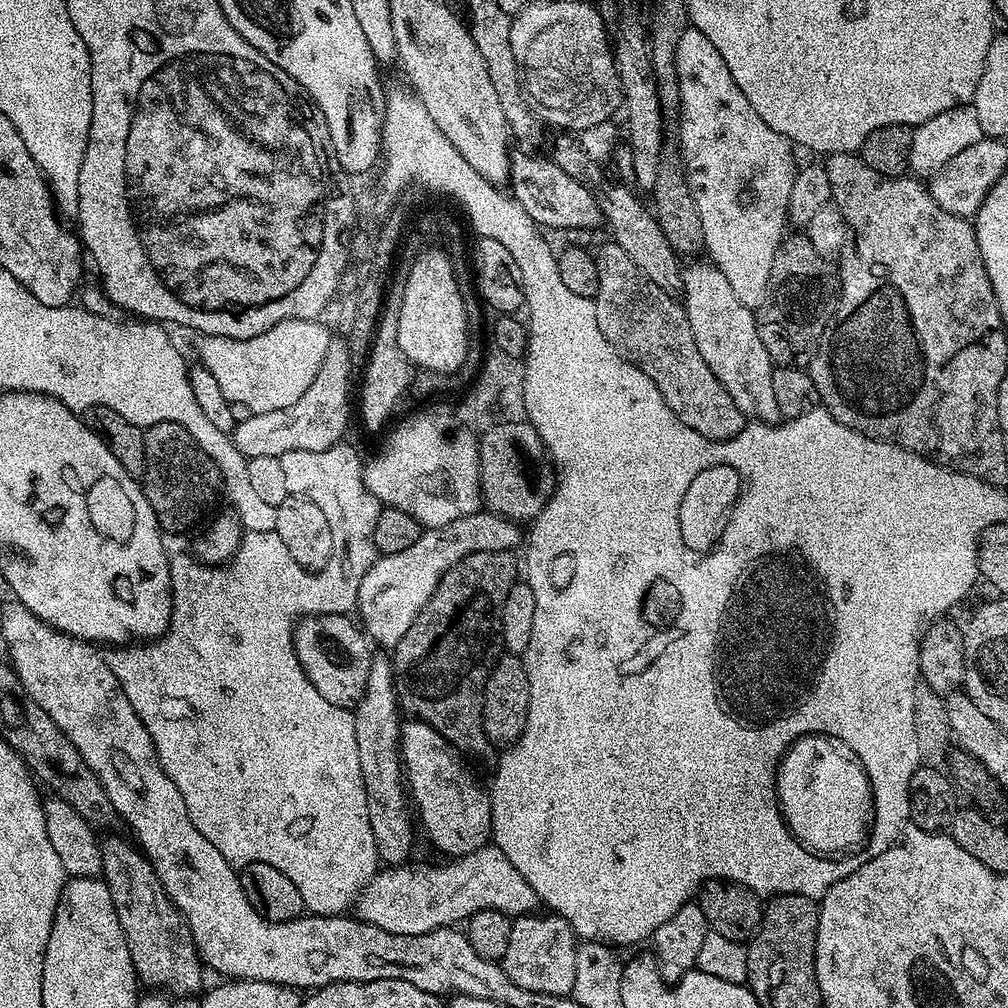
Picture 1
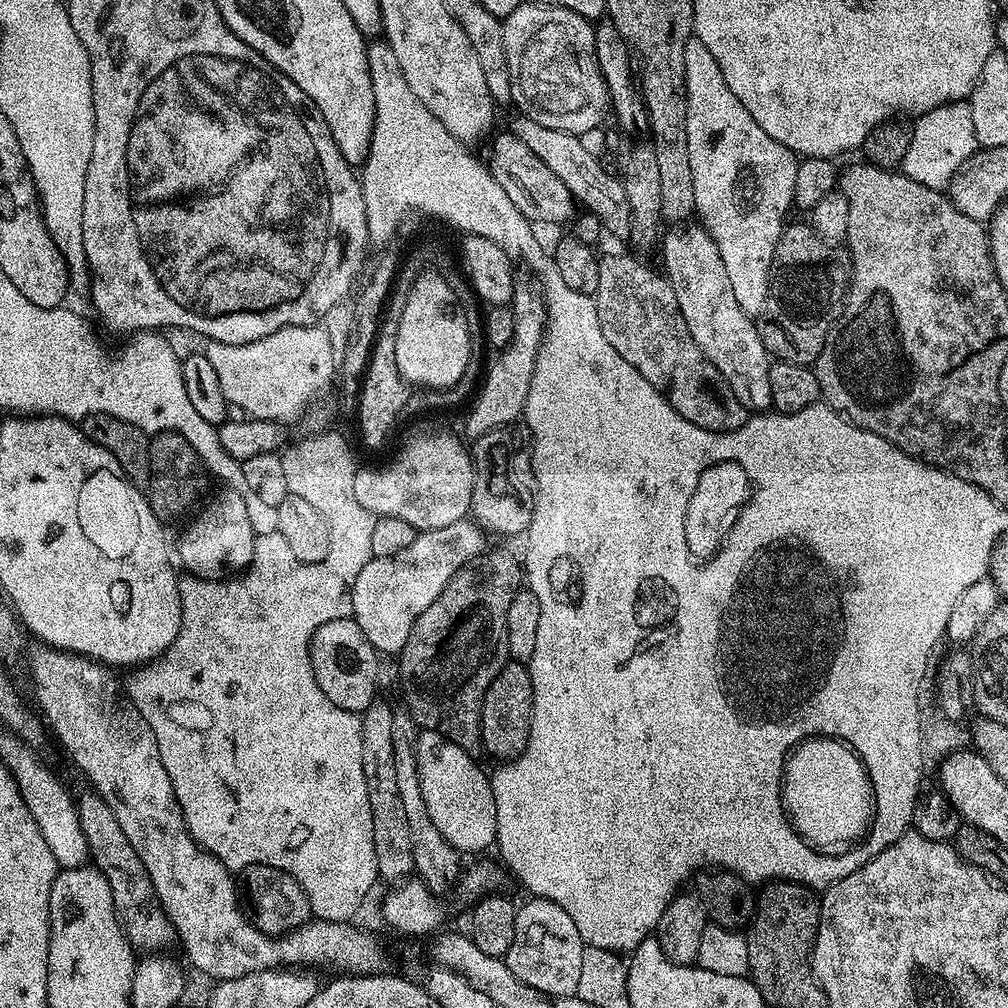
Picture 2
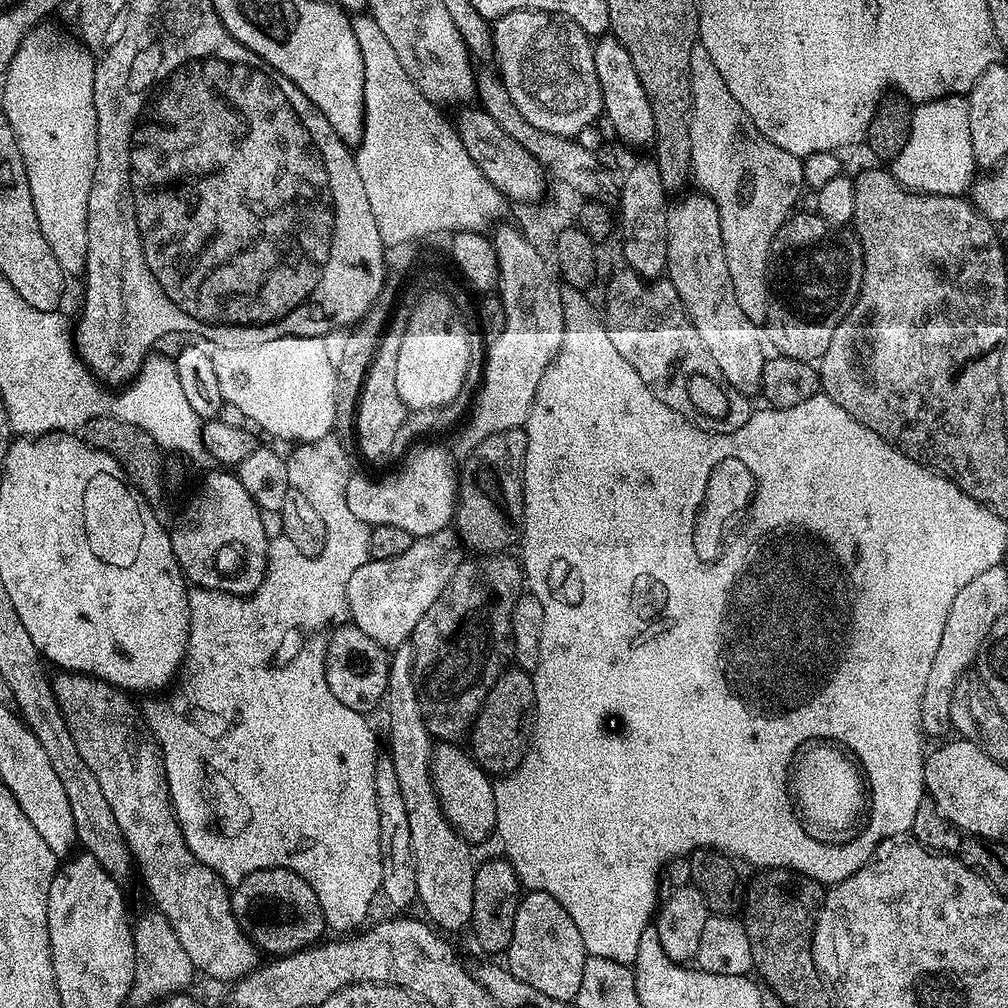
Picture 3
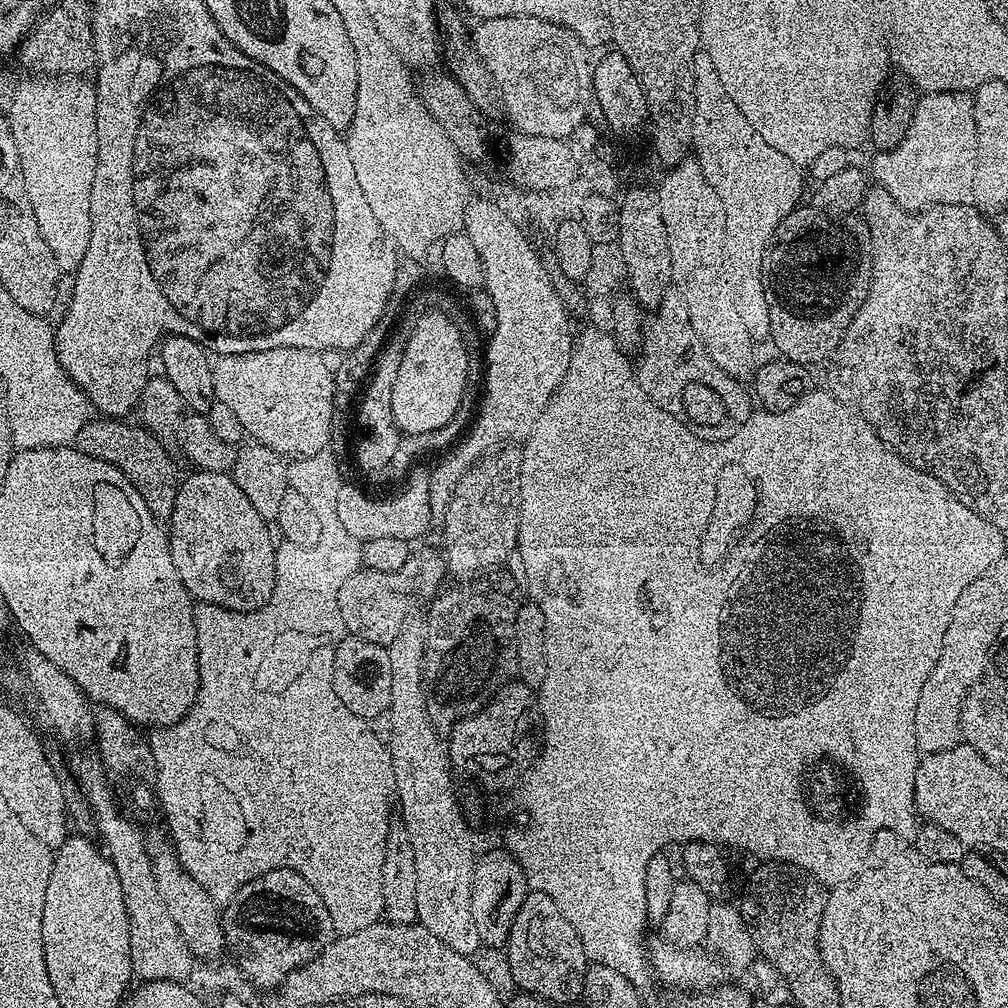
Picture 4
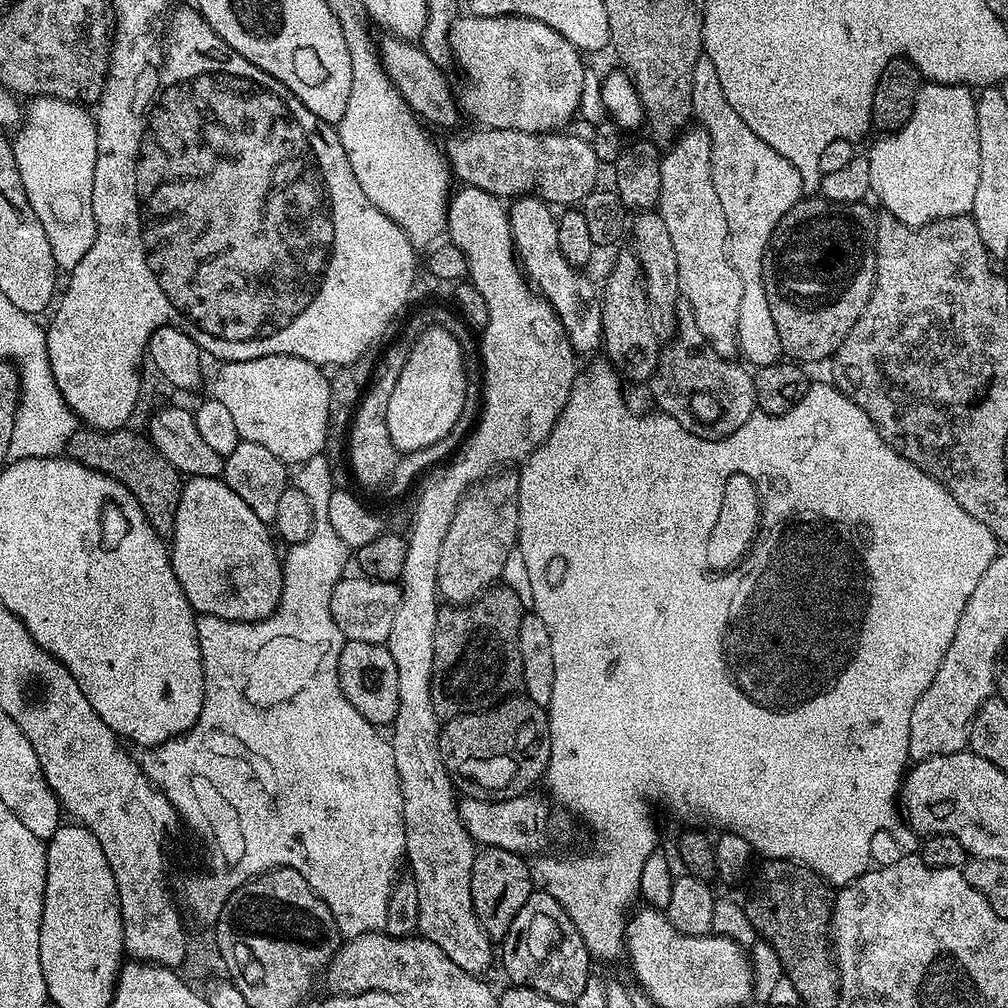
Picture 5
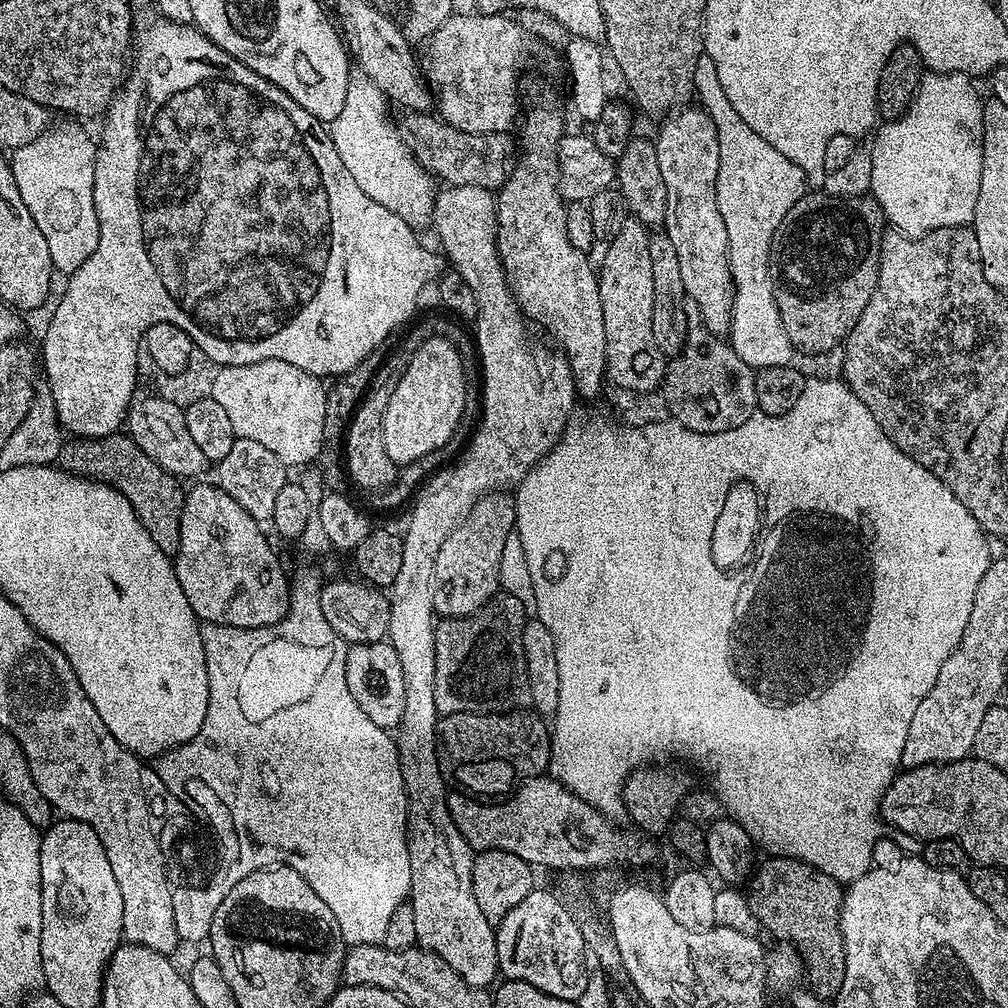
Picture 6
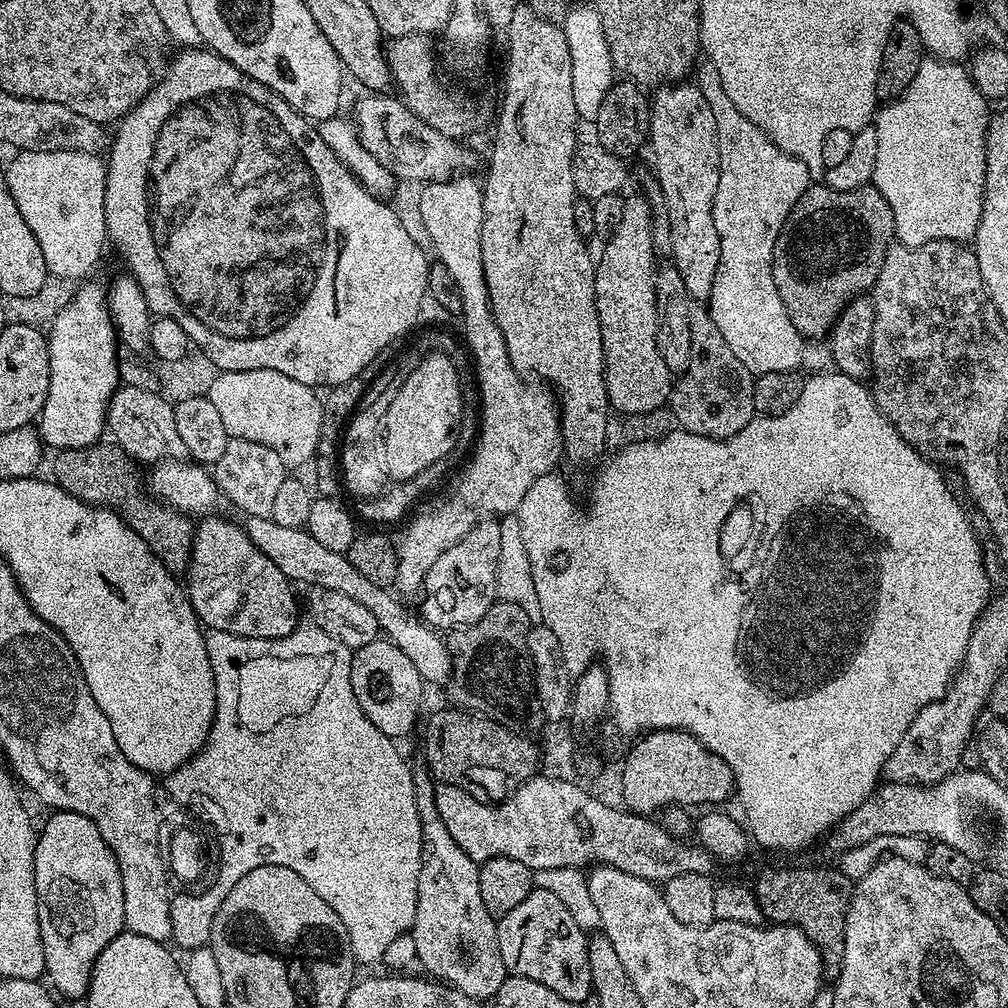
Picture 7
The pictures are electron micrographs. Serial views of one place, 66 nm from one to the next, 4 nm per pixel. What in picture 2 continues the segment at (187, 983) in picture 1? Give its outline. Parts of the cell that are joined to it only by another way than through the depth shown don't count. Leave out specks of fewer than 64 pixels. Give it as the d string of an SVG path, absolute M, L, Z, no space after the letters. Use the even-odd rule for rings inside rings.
M95 790L87 791L75 797L78 822L82 822L82 834L86 834L91 863L104 875L106 882L110 882L110 894L114 894L116 916L120 919L126 938L133 949L144 954L168 950L171 944L177 943L176 931L158 902L154 882L150 882L150 874L146 874L142 858L138 858L138 853L135 852L134 846L130 846L122 826L118 826L114 810L106 806L104 799Z

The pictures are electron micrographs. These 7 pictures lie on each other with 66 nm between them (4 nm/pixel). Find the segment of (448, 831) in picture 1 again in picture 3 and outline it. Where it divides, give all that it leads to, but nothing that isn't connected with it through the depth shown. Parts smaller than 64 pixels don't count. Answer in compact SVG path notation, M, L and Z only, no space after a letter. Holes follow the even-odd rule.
M440 742L432 749L432 781L440 799L442 810L450 826L469 845L480 844L496 831L496 807L494 806L494 780L489 773L476 765L467 751L452 742Z

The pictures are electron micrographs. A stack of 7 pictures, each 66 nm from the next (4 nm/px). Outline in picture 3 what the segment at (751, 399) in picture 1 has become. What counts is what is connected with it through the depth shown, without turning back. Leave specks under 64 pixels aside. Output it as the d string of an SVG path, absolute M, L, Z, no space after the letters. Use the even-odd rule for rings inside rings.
M703 194L688 195L681 195L677 199L681 200L677 204L675 201L668 210L666 276L674 290L678 290L692 325L698 330L698 338L702 338L702 346L710 350L710 358L718 362L718 370L726 374L726 382L730 382L730 386L742 395L752 398L760 392L766 344L758 324L746 318L746 314L742 314L742 306L738 306L738 288L726 266L718 206L714 206L712 199Z

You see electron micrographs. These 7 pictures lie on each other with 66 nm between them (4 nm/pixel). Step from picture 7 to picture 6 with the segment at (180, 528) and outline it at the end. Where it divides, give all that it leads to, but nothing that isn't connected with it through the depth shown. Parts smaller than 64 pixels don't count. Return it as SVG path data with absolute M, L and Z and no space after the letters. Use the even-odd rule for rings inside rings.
M113 434L111 436L94 436L91 438L72 438L72 441L61 443L60 455L58 457L59 467L66 472L74 472L78 476L86 476L90 480L99 480L102 484L108 484L111 488L117 488L134 506L142 526L158 542L158 550L162 550L166 555L175 557L180 545L180 511L184 505L185 489L180 488L181 481L177 477L171 476L150 454L146 454L137 446L131 436L127 434Z

